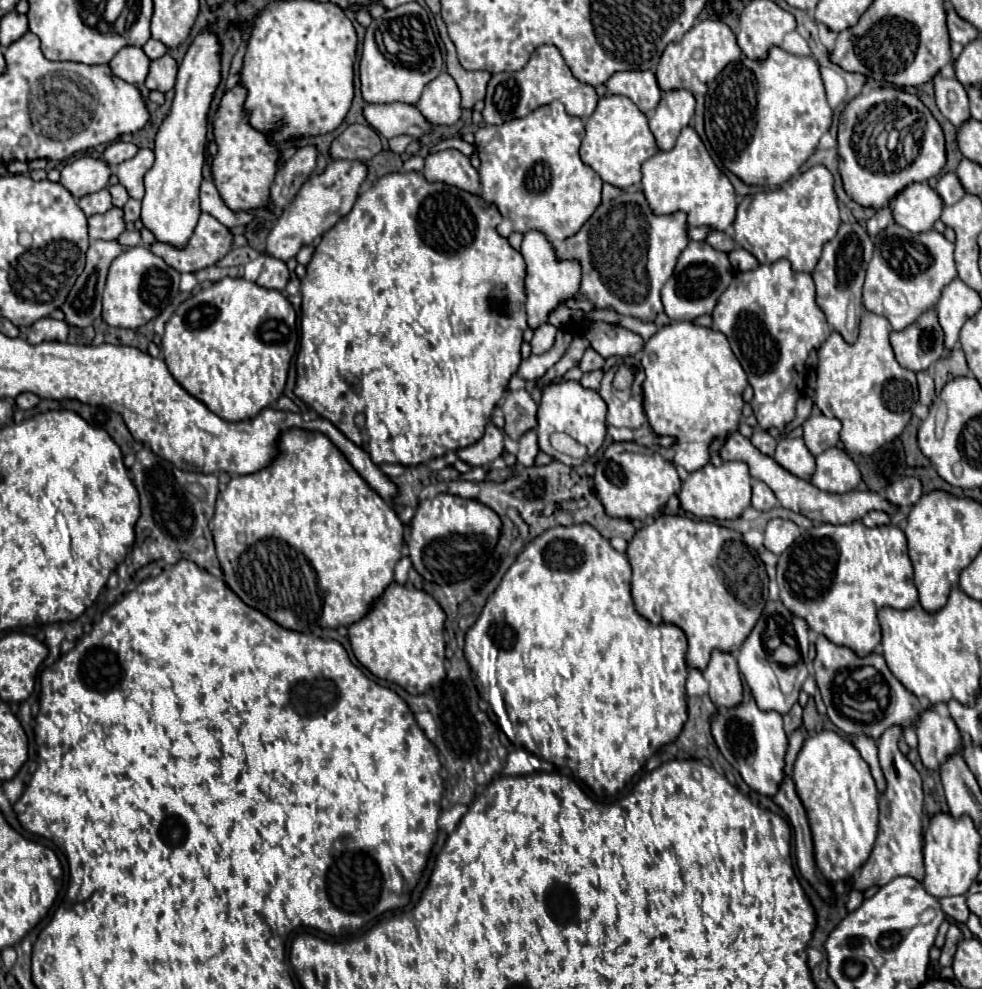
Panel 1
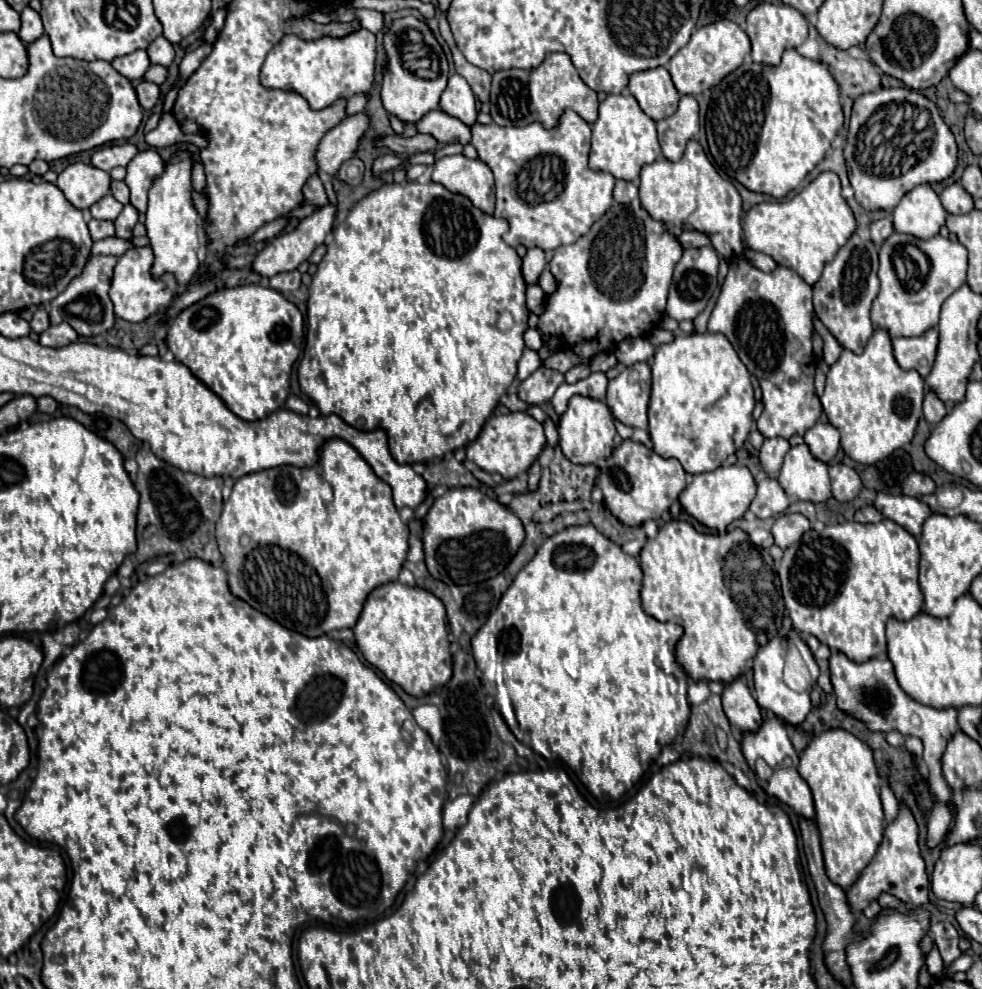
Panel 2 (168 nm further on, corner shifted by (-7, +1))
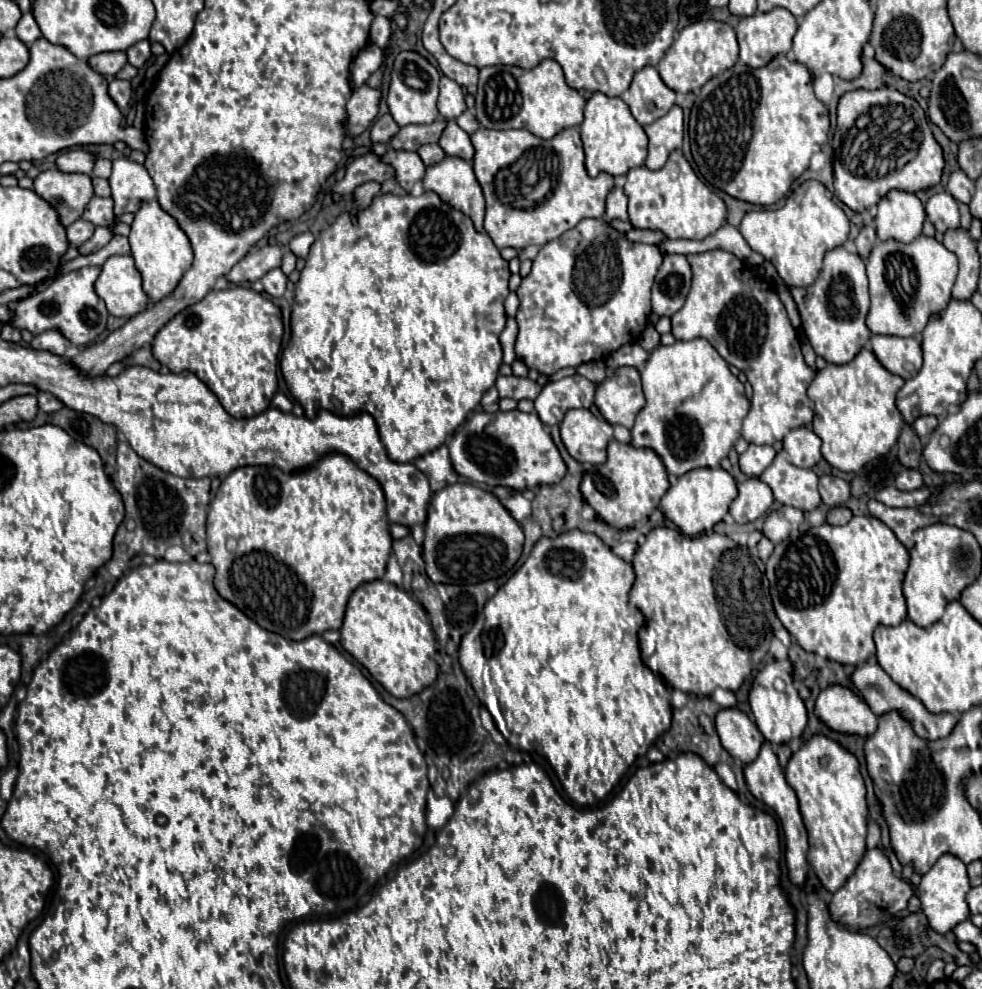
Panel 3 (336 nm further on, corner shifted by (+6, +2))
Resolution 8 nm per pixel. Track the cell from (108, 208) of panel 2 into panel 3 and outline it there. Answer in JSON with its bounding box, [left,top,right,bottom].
[83,197,115,225]

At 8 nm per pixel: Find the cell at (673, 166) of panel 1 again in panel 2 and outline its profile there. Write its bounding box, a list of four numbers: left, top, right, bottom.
[640,140,742,260]

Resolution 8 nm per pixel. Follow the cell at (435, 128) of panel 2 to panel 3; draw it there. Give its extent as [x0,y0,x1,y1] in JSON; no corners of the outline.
[439,121,473,161]

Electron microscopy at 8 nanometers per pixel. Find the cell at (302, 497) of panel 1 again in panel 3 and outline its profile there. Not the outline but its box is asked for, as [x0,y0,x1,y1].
[207,453,393,641]

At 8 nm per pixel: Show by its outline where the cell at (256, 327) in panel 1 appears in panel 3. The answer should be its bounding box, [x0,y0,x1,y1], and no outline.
[153,287,285,417]

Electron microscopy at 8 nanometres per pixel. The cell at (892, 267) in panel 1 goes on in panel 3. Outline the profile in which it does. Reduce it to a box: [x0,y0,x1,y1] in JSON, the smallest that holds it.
[867,235,957,337]

